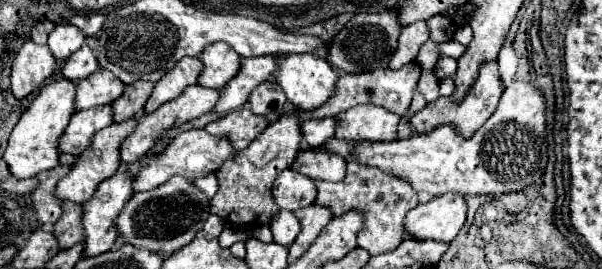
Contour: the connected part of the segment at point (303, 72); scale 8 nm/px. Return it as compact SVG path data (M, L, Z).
M275 54L275 56L277 56L277 68L269 76L269 80L283 88L287 100L295 108L313 110L313 108L325 104L333 96L337 74L333 72L333 68L329 66L327 60L313 56L313 54Z

